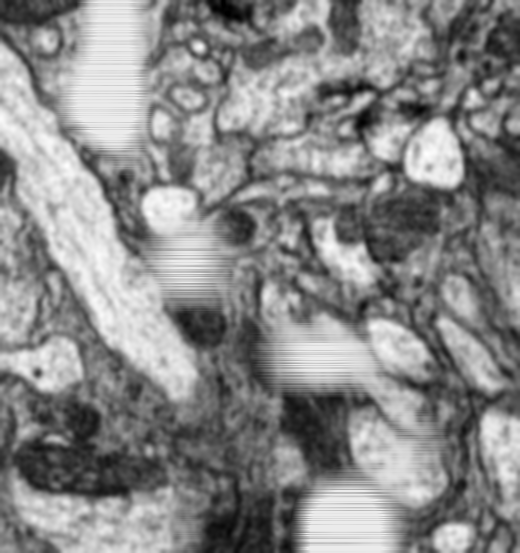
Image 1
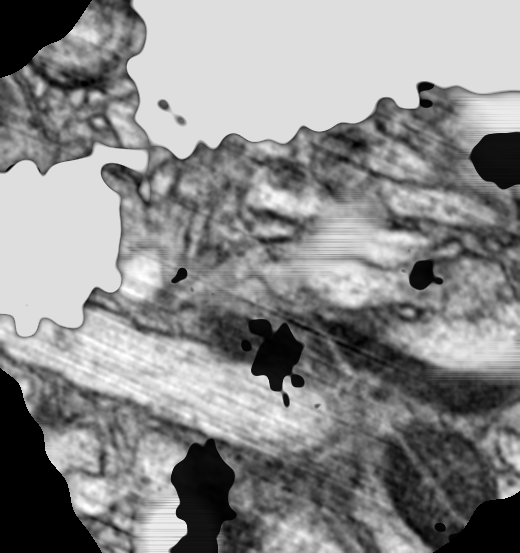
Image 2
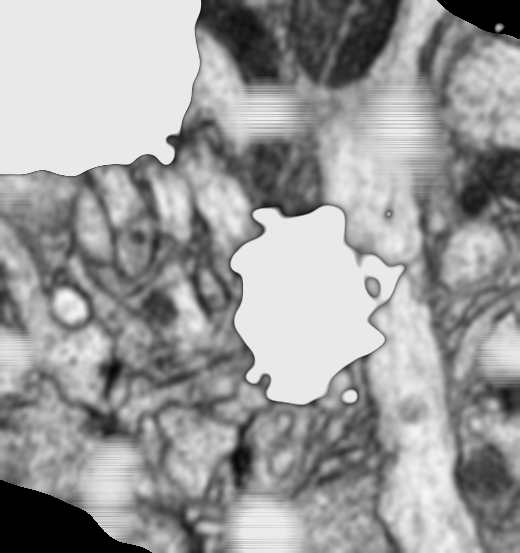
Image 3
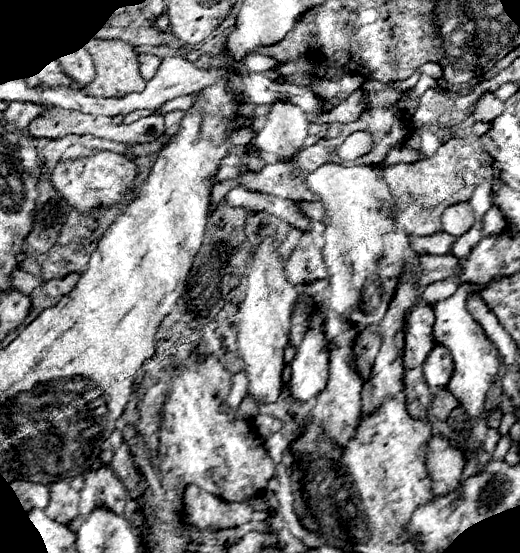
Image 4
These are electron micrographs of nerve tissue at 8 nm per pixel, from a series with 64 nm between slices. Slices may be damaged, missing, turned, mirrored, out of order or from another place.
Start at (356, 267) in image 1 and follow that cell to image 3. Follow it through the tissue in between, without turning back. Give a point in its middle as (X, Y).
(175, 312)

